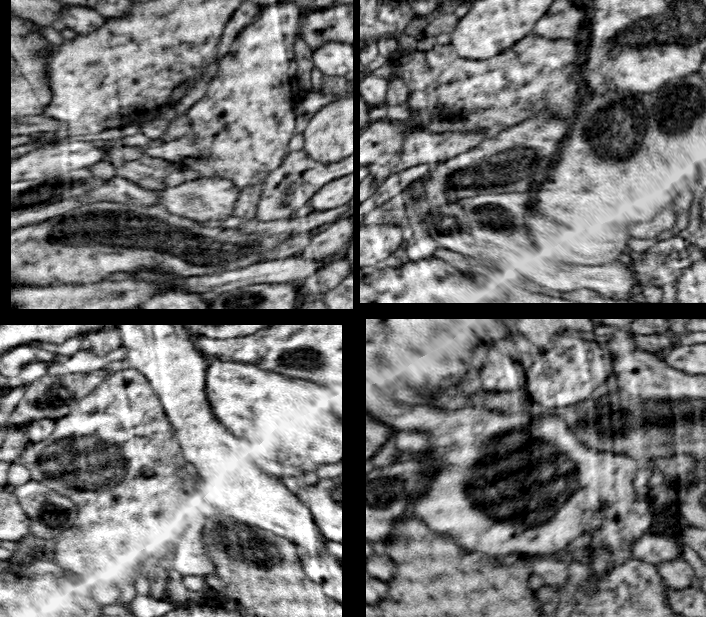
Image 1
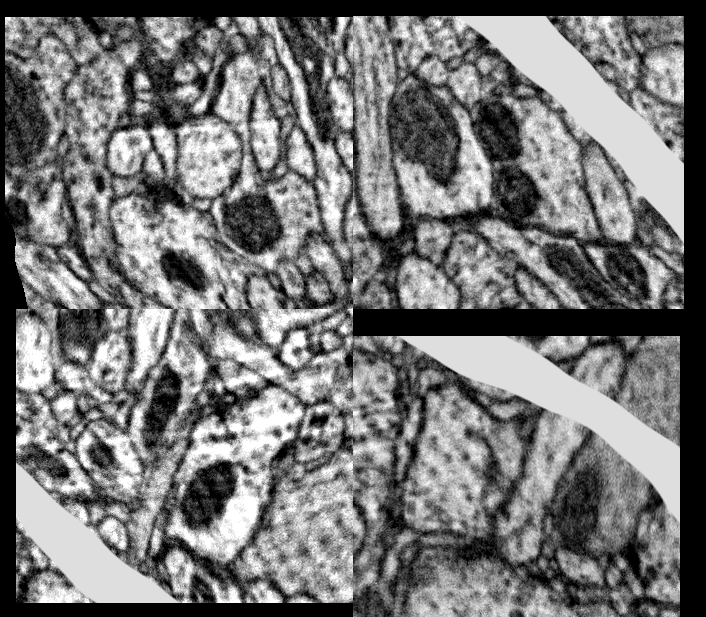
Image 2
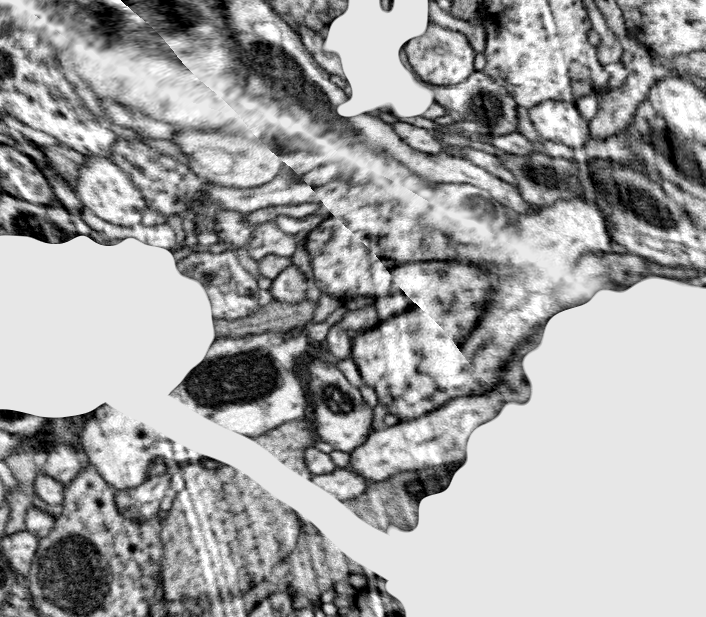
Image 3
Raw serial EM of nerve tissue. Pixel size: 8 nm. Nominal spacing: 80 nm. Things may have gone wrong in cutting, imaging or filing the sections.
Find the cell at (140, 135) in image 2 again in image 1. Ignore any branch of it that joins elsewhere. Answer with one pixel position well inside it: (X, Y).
(334, 58)

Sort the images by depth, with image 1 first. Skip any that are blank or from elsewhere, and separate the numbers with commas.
1, 3, 2

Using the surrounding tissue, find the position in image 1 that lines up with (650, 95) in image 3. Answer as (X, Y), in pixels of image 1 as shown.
(105, 158)

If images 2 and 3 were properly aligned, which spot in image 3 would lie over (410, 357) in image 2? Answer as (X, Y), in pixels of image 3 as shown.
(314, 310)

